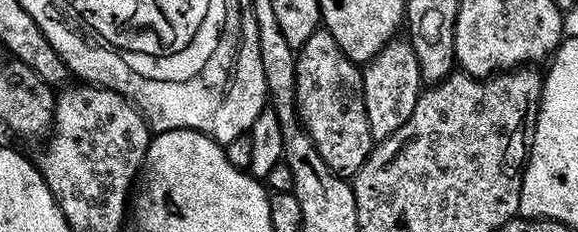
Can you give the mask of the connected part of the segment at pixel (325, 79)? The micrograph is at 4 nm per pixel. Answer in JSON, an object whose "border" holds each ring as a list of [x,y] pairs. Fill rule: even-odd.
{"border":[[[318,29],[297,55],[297,109],[328,170],[338,177],[350,177],[364,169],[375,140],[367,121],[363,71],[338,49],[324,29]]]}

